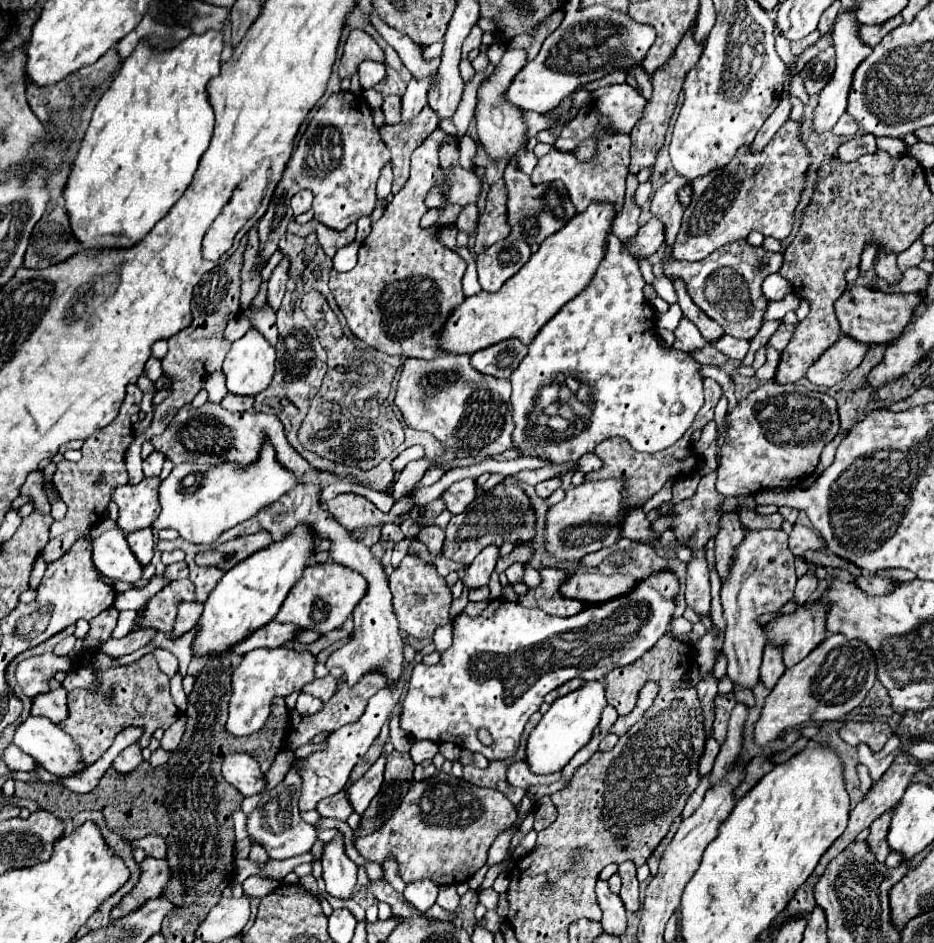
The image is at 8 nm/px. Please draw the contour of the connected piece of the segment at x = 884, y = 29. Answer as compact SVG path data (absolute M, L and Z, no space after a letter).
M896 15L896 17L892 17L890 21L882 23L882 25L868 25L868 27L866 25L858 25L858 37L862 39L862 43L874 47L878 41L882 41L882 37L886 33L890 33L890 29L898 27L902 21L904 21L902 15Z

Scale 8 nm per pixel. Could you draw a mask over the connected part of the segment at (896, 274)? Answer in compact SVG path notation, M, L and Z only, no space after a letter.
M878 251L878 261L874 271L878 273L880 279L884 279L886 283L896 283L902 279L900 269L896 267L896 255L894 253L886 253L886 251Z

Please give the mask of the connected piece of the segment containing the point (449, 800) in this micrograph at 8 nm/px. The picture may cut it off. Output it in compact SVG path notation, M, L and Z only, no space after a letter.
M436 773L430 779L416 781L406 797L402 799L402 805L392 813L390 819L386 819L380 829L366 837L358 837L354 847L358 853L372 863L384 865L388 857L394 857L398 863L398 873L404 879L404 883L410 885L410 881L430 879L436 885L452 885L468 881L484 863L488 849L494 841L494 837L514 821L516 807L506 799L504 793L496 789L482 789L478 785L470 785L464 779L458 779L450 773Z

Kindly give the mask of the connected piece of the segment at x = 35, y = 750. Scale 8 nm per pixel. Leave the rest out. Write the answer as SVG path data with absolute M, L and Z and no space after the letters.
M30 715L16 725L14 743L54 775L82 771L78 749L70 735L46 717Z

